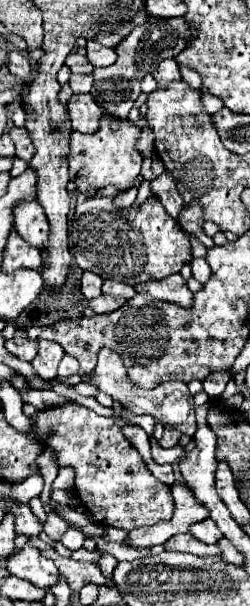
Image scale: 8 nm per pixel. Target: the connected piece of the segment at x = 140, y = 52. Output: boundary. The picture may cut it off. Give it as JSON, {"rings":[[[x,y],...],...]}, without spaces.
{"rings":[[[150,17],[144,25],[134,27],[134,31],[114,49],[116,51],[116,63],[106,69],[96,69],[94,75],[94,87],[90,89],[90,95],[94,101],[100,103],[102,109],[106,109],[110,115],[116,117],[128,117],[128,111],[132,109],[136,97],[142,93],[140,83],[142,79],[152,73],[160,61],[168,57],[176,57],[184,47],[188,47],[198,35],[198,29],[190,23],[186,23],[184,17],[174,19],[154,19]]]}

